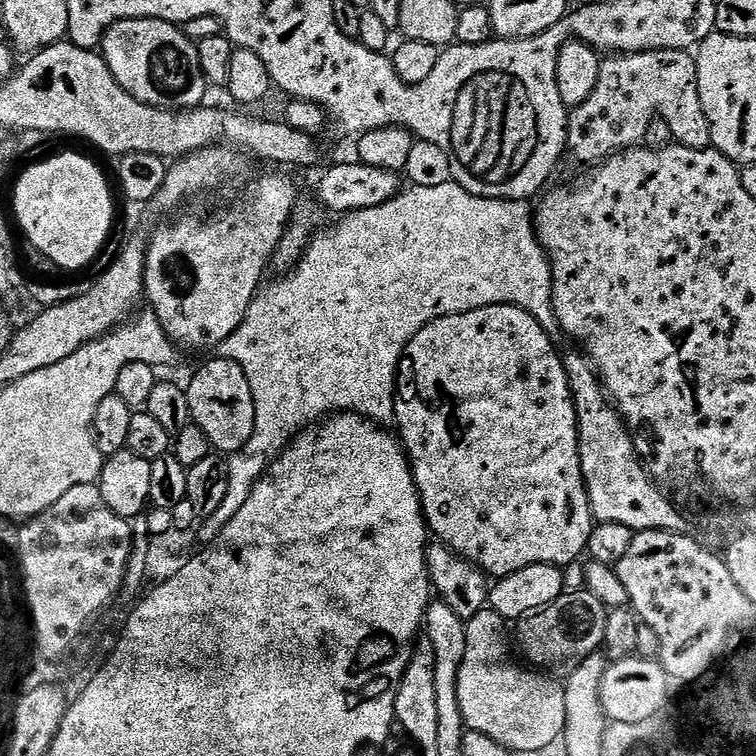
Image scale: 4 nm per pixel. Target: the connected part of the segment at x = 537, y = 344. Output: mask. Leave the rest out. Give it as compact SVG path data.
M491 304L485 308L470 310L462 314L443 316L434 322L430 322L426 326L422 326L422 330L418 330L418 334L414 334L414 338L410 338L410 342L404 351L404 356L400 359L400 369L396 371L396 414L394 424L400 427L398 439L400 443L404 445L404 451L408 454L408 463L412 465L412 476L416 479L416 489L420 491L420 504L424 507L424 519L430 529L431 535L447 548L453 548L463 560L469 560L474 566L478 566L484 573L492 578L503 578L523 568L534 566L535 564L565 566L579 561L581 557L585 555L588 539L594 527L592 511L588 505L588 491L584 485L582 462L580 461L580 435L576 429L576 407L572 401L570 382L568 381L566 370L564 369L564 361L561 353L559 351L556 353L556 348L552 345L552 340L548 335L549 333L545 328L526 310L516 308L512 304Z

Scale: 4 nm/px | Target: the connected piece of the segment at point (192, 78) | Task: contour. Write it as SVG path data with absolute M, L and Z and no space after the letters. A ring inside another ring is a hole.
M118 20L106 30L102 41L102 55L110 66L110 74L138 102L155 108L183 110L198 108L205 103L204 95L210 92L210 85L202 74L202 62L198 62L197 41L185 34L183 27L168 24L165 20Z

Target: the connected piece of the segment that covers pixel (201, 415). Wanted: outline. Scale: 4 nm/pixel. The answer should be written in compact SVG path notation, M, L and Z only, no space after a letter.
M215 358L208 360L192 376L192 381L186 384L192 423L197 424L206 434L213 449L220 454L231 454L242 450L246 442L250 442L250 434L254 434L254 394L250 394L250 382L246 382L246 374L242 374L242 366L233 360Z

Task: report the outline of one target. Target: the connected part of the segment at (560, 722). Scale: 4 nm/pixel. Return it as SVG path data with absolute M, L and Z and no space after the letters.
M491 607L474 614L467 626L466 658L462 658L462 670L458 674L458 706L462 706L465 725L513 753L540 752L555 740L557 743L566 726L564 684L555 684L551 675L519 668L512 661L508 653L510 636L504 633L506 621Z

